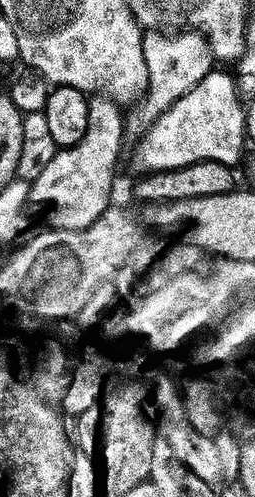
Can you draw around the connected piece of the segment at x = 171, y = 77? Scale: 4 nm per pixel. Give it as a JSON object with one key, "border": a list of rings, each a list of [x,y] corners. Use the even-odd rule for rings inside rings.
{"border":[[[147,33],[143,36],[146,64],[149,65],[150,85],[146,94],[134,104],[125,117],[126,134],[133,139],[143,138],[148,128],[160,119],[177,101],[211,75],[215,58],[207,39],[199,33]],[[169,35],[175,35],[173,37]]]}

